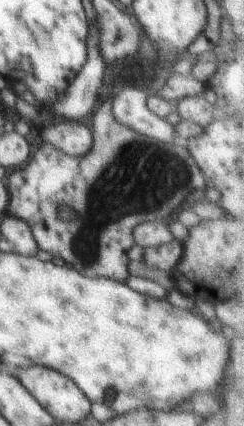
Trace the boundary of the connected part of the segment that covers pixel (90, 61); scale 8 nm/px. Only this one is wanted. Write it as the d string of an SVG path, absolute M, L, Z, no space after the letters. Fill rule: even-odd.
M95 21L89 26L87 36L87 62L67 90L53 102L53 112L57 116L63 116L66 121L83 121L95 110L107 68L99 48L100 34L100 28L97 28Z

